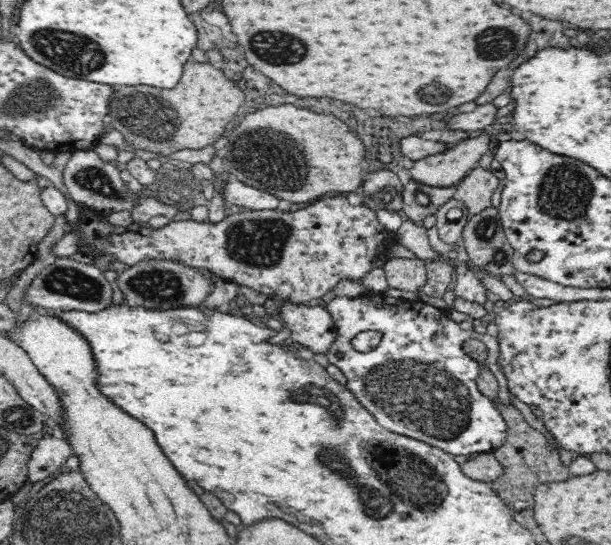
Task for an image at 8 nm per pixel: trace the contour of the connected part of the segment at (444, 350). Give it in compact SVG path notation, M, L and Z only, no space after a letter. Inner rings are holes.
M382 292L358 296L355 298L335 297L328 304L323 304L333 318L337 333L331 347L325 352L331 365L341 369L347 377L346 388L361 402L361 405L370 411L374 418L391 433L398 433L412 437L415 440L437 447L451 456L470 456L471 454L488 454L498 447L505 445L508 425L501 415L500 406L493 403L487 395L483 395L477 388L479 377L479 363L463 353L465 339L479 339L485 343L489 357L485 365L495 373L499 386L497 397L499 404L509 402L510 389L508 388L505 374L499 369L498 353L499 342L496 337L481 334L479 330L461 330L459 323L451 320L447 313L435 308L421 299L416 301L404 300L385 296ZM361 331L381 331L382 338L378 346L368 352L359 352L351 346L351 339ZM336 353L341 353L342 358L337 358Z

